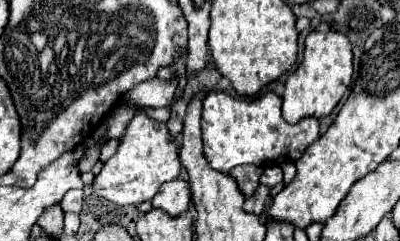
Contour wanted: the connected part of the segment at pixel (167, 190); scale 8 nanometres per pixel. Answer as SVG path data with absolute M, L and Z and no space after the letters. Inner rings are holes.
M182 179L164 183L156 193L156 197L152 199L152 205L166 211L172 217L184 213L190 205L190 185Z

